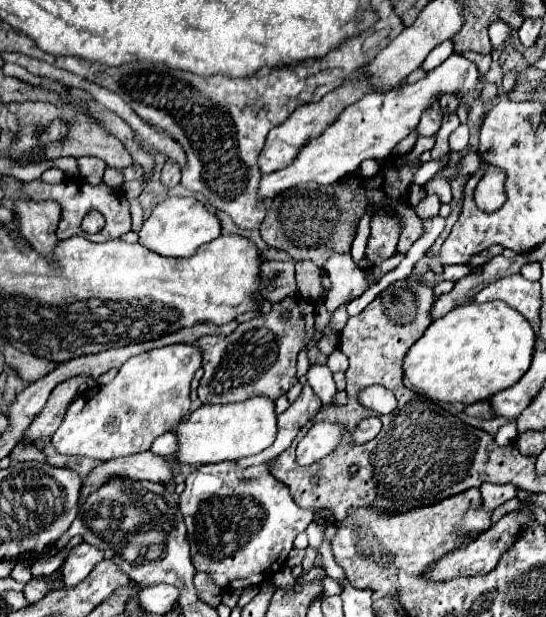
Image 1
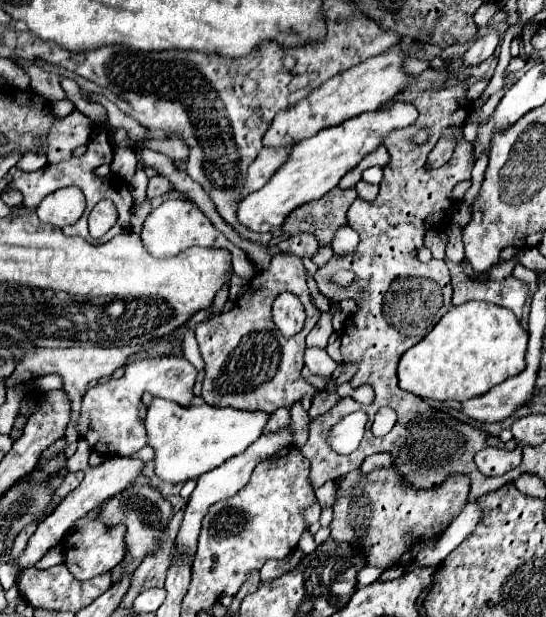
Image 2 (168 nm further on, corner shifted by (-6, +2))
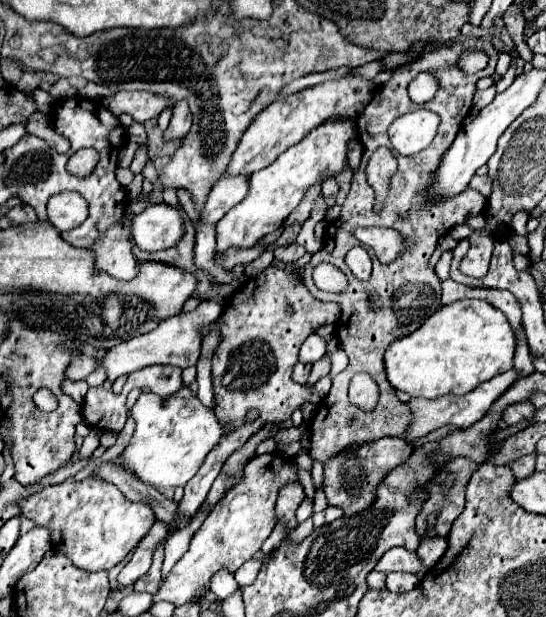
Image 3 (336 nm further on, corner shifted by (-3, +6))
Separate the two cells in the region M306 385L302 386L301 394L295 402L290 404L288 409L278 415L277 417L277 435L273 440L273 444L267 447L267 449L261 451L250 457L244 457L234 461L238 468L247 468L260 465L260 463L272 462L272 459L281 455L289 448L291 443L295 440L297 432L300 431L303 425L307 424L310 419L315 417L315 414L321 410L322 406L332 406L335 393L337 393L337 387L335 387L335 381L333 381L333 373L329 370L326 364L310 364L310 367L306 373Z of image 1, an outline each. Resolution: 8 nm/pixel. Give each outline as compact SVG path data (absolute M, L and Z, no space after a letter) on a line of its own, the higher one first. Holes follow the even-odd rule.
M310 364L306 377L306 383L322 401L322 406L332 406L338 391L329 367L326 364Z
M309 384L302 386L301 394L288 409L277 417L277 435L273 444L267 449L250 457L244 457L234 461L238 468L247 468L260 465L260 463L272 462L272 459L281 455L295 440L297 432L307 424L315 414L321 410L322 401L315 395Z

